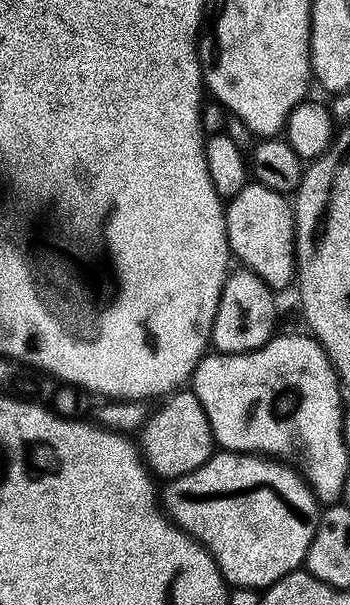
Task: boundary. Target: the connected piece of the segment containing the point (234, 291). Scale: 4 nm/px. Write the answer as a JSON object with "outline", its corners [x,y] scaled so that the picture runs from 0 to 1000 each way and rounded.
{"outline":[[[689,440],[680,450],[657,448],[626,493],[620,517],[609,527],[603,569],[623,583],[714,582],[746,575],[786,554],[791,536],[791,496],[783,478],[769,476],[720,450]]]}

